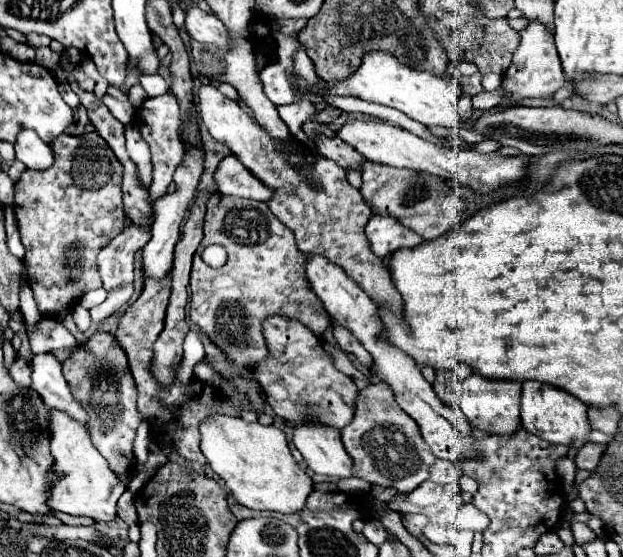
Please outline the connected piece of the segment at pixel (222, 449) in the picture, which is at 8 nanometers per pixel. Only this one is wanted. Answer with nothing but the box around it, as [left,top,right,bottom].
[200,415,312,513]

